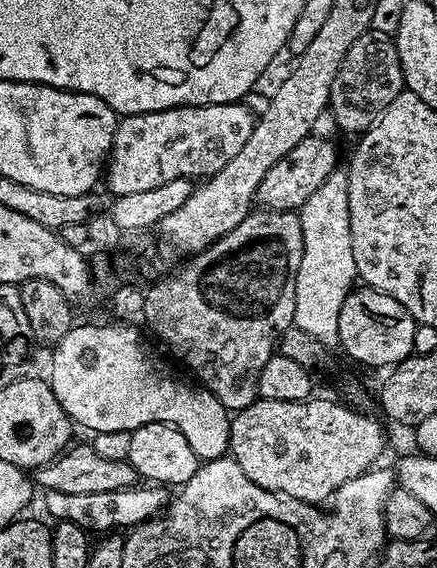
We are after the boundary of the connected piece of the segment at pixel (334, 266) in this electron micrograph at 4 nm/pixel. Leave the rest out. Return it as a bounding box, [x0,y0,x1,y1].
[293,178,358,346]

